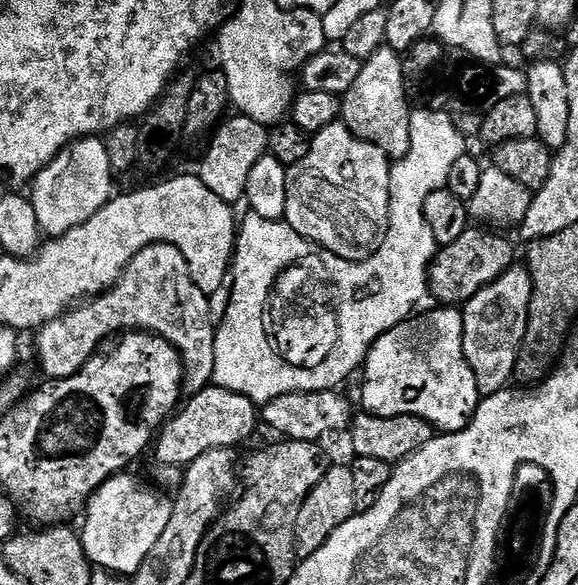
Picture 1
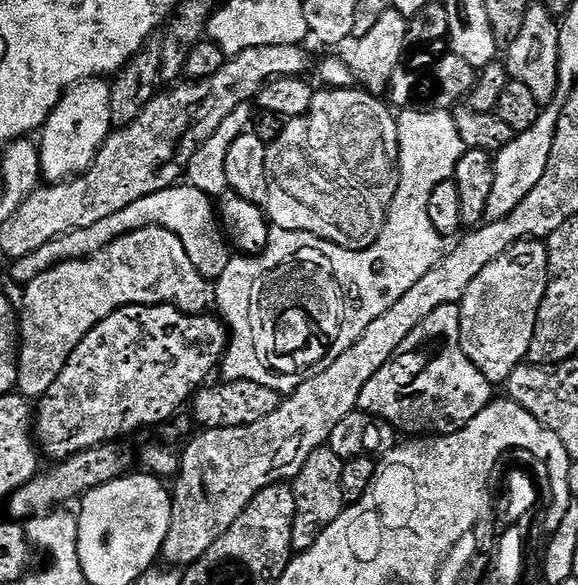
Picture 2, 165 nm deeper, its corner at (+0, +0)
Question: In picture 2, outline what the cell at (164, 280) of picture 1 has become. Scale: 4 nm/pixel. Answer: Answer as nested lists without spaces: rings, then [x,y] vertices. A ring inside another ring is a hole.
[[[150,226],[142,230],[128,232],[110,242],[93,256],[81,260],[64,260],[53,268],[47,268],[38,278],[23,285],[24,297],[18,300],[18,359],[16,362],[16,388],[25,398],[39,398],[54,386],[62,366],[74,354],[78,342],[119,308],[129,308],[131,304],[171,304],[185,314],[200,314],[210,304],[210,284],[190,262],[186,246],[166,228]]]

